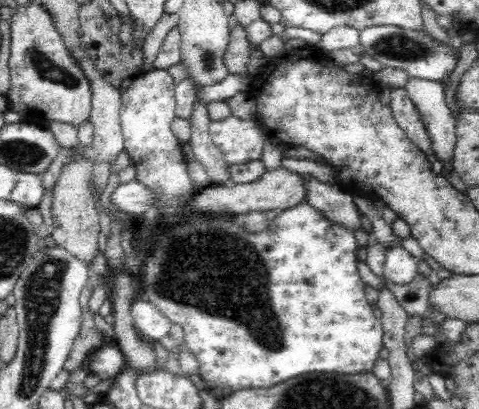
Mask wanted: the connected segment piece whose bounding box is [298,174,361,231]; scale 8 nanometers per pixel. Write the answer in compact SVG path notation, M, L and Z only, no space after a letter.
M298 174L304 181L304 198L326 219L350 231L361 228L360 214L353 194L338 191L337 184L328 184L311 174Z

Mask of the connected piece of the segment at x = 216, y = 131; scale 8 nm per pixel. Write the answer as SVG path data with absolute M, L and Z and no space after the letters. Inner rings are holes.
M231 114L226 119L212 121L209 130L212 143L228 165L261 158L266 133L254 120L241 120Z

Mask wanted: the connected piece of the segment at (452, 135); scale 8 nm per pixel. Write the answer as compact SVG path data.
M410 78L410 82L404 87L408 91L410 101L416 105L422 123L428 133L431 143L431 152L436 156L436 161L442 163L442 177L447 177L453 170L454 154L456 148L455 118L453 112L446 104L445 88L439 82Z

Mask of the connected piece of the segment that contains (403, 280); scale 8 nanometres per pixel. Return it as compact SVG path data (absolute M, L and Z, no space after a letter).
M392 247L384 254L383 277L394 284L408 284L419 270L417 259L402 247Z

